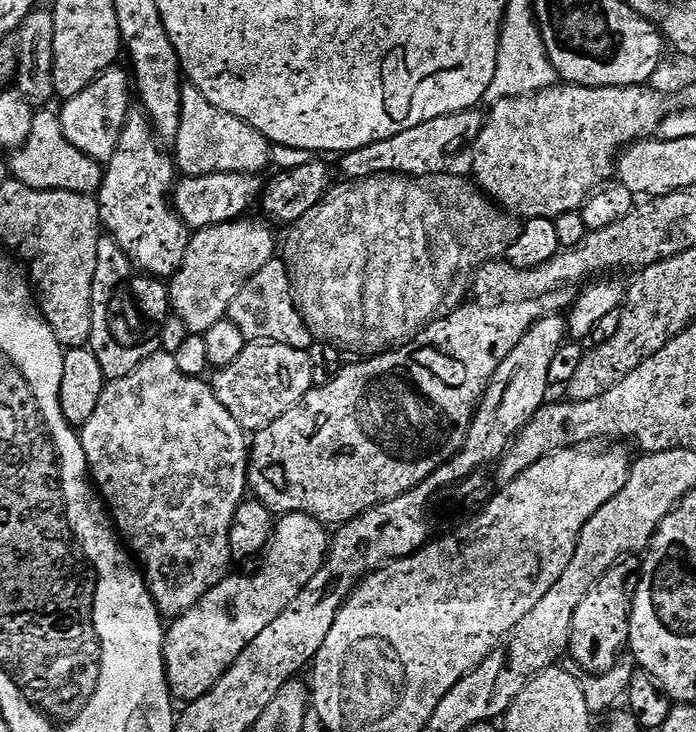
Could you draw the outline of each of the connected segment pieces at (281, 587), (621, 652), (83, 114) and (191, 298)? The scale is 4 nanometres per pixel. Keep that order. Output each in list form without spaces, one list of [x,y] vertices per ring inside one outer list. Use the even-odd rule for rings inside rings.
[[[306,512],[281,515],[275,525],[274,543],[270,548],[272,561],[257,576],[229,575],[227,580],[212,587],[193,609],[171,621],[166,631],[164,656],[169,688],[175,701],[182,700],[181,703],[187,704],[199,695],[208,696],[245,648],[292,604],[299,592],[318,574],[329,553],[330,532],[323,527],[327,528],[317,517]]]
[[[625,558],[614,565],[600,581],[578,601],[578,610],[574,610],[572,633],[568,643],[570,656],[576,659],[576,664],[585,673],[601,673],[611,670],[617,660],[625,655],[629,647],[628,631],[632,617],[632,598],[636,595],[636,583],[640,580],[642,564],[639,559]]]
[[[120,66],[107,68],[89,88],[71,97],[64,109],[59,109],[58,119],[64,127],[64,136],[82,154],[90,158],[107,162],[111,160],[120,145],[120,136],[124,133],[124,123],[128,121],[128,76]]]
[[[241,218],[227,224],[199,229],[186,250],[182,266],[170,280],[170,304],[184,320],[189,333],[205,334],[233,311],[233,305],[246,284],[274,259],[276,236],[264,224]]]

